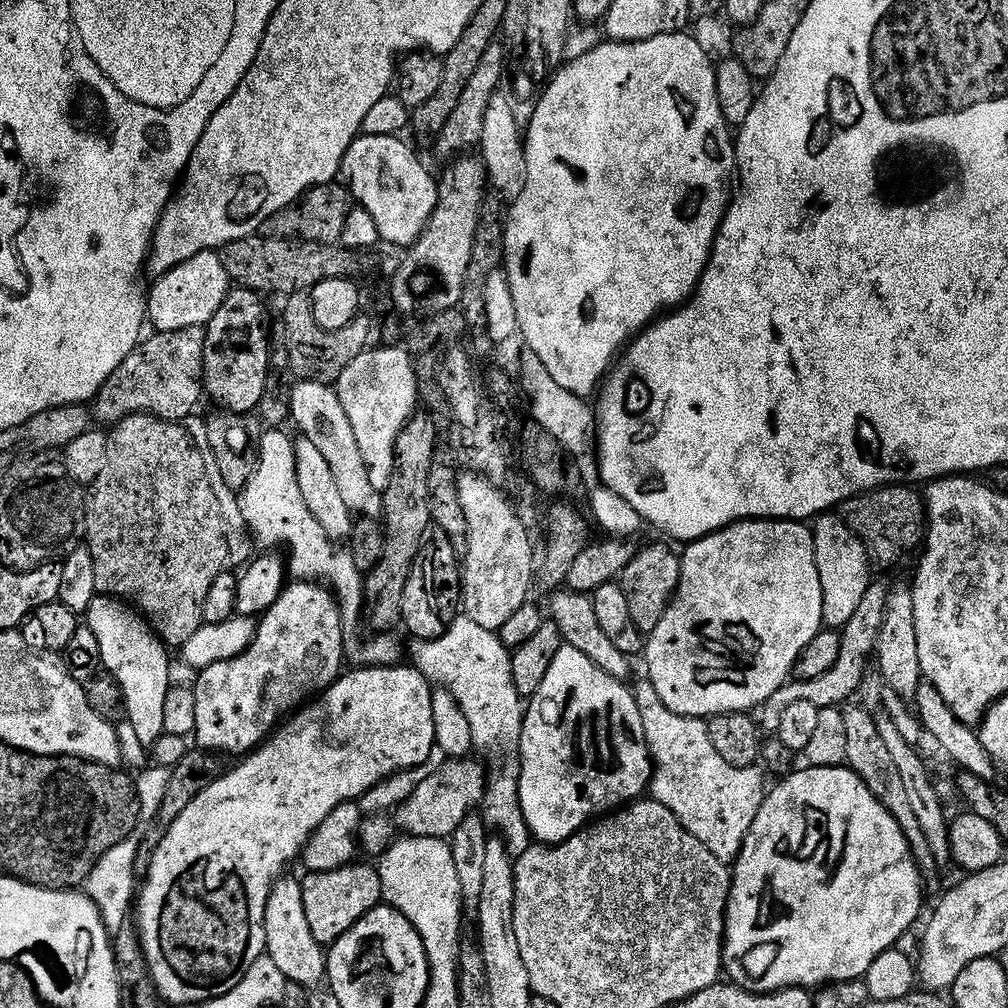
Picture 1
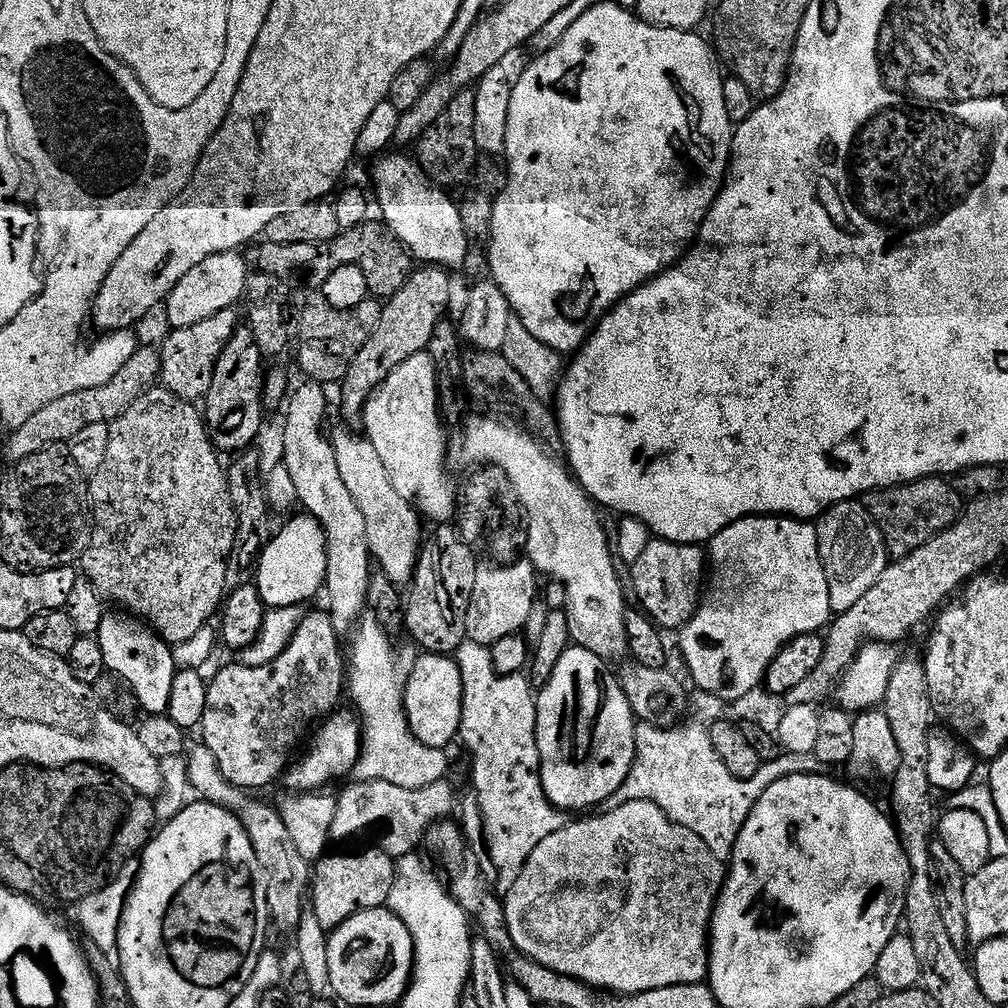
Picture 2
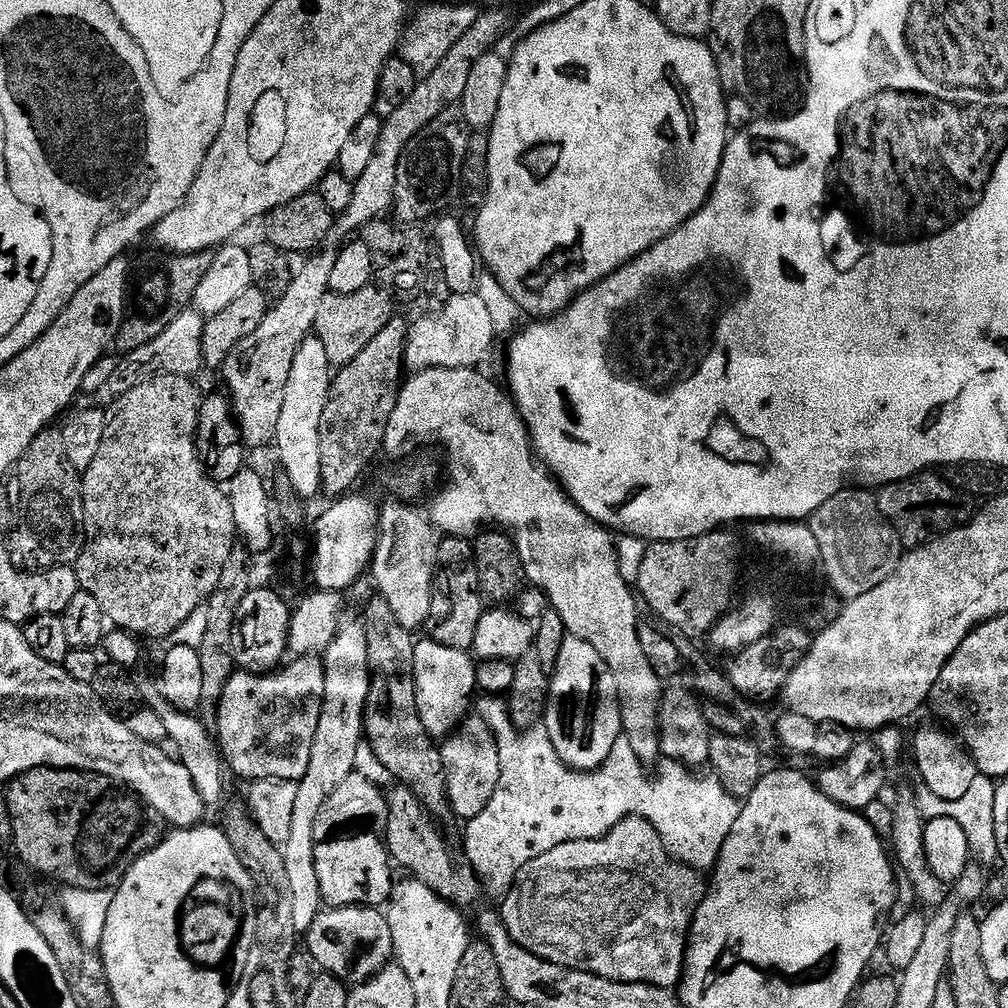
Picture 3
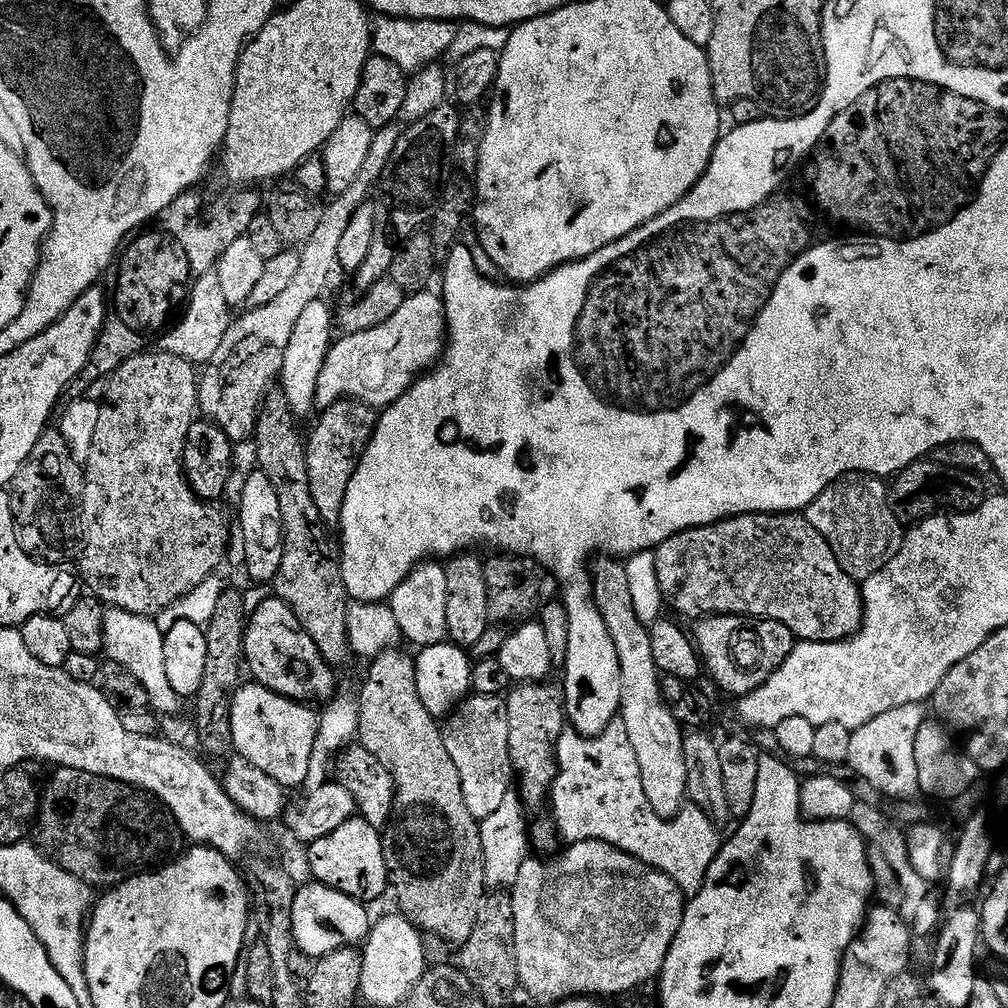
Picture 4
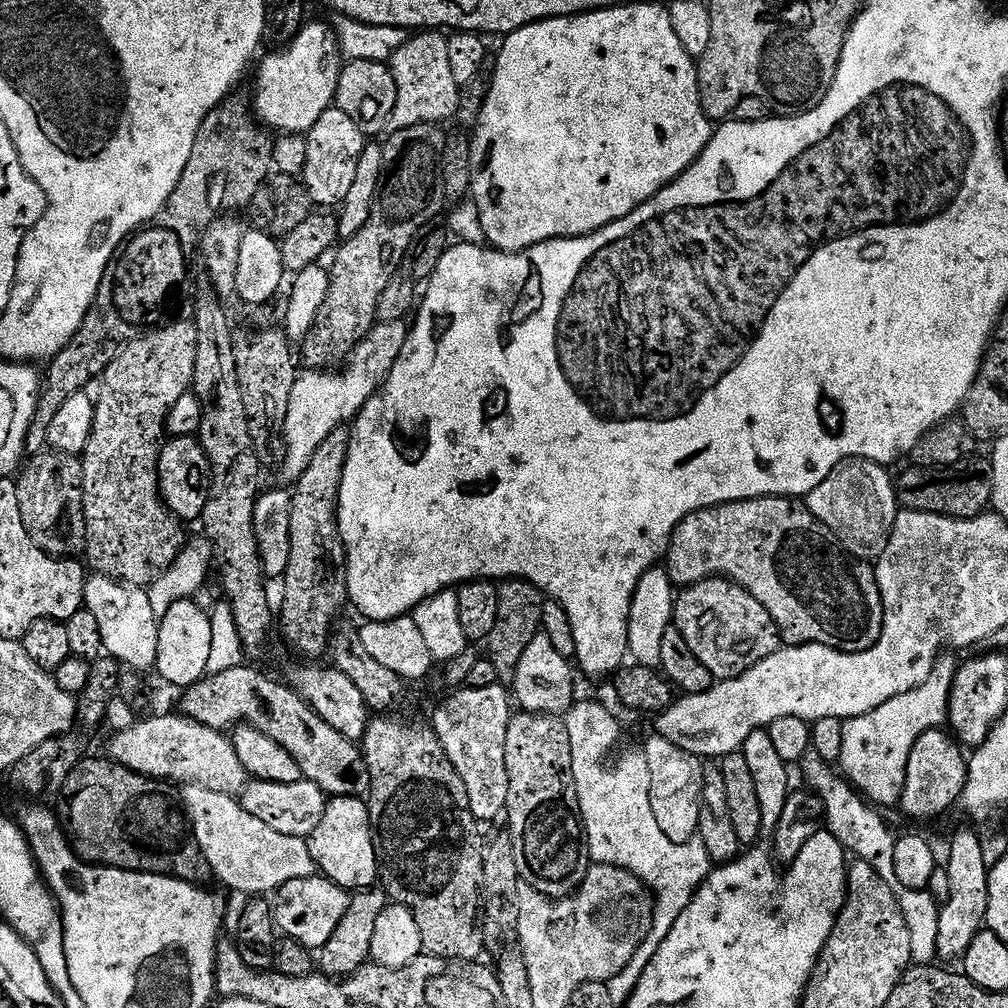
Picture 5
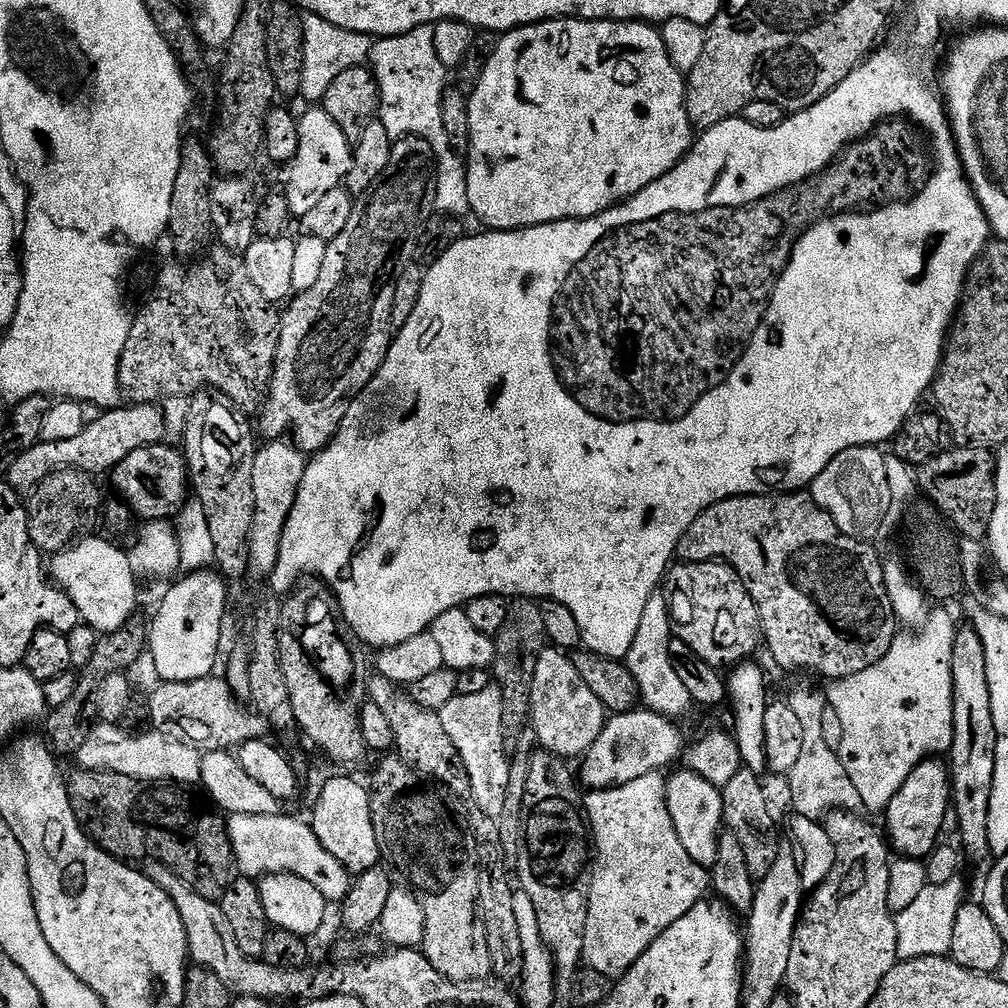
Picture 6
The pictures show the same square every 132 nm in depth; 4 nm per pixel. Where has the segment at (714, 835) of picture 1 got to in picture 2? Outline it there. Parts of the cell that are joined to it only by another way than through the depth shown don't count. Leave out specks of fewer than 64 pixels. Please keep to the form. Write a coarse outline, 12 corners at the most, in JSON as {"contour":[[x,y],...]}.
{"contour":[[636,725],[611,803],[654,802],[732,859],[758,798],[815,776],[812,752],[734,778],[707,727]]}

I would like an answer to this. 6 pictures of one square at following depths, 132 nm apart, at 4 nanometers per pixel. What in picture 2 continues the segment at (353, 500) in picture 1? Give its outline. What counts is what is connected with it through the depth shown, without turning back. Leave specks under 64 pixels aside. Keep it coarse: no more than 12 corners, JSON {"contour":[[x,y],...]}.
{"contour":[[330,439],[373,561],[411,585],[422,517],[368,439]]}

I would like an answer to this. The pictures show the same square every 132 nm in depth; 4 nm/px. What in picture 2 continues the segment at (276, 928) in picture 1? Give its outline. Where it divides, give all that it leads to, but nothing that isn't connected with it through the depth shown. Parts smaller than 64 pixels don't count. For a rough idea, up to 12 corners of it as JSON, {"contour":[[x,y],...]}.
{"contour":[[203,742],[186,752],[201,801],[242,822],[268,883],[268,914],[295,933],[310,862],[275,807],[251,800]]}

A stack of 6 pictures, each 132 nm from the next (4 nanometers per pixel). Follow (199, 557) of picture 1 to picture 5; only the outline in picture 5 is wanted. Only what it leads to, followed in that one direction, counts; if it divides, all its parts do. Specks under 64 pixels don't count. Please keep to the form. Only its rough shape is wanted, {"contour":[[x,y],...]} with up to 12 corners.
{"contour":[[196,325],[106,366],[82,454],[86,564],[147,589],[185,525],[160,496]]}

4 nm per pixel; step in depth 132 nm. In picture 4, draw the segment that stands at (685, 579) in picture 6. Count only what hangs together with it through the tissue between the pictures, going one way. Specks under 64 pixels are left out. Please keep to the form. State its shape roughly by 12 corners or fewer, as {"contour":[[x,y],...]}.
{"contour":[[695,621],[712,680],[733,698],[758,690],[798,641],[782,622]]}

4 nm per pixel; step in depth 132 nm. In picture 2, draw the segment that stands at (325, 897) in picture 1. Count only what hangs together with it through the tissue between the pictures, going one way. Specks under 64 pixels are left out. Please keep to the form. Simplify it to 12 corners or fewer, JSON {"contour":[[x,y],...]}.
{"contour":[[383,850],[325,855],[310,910],[334,930],[383,908],[396,860]]}

